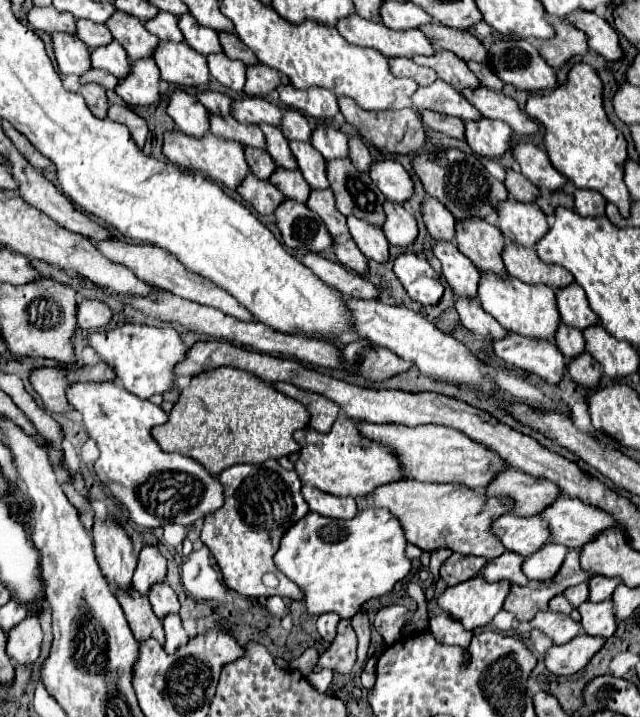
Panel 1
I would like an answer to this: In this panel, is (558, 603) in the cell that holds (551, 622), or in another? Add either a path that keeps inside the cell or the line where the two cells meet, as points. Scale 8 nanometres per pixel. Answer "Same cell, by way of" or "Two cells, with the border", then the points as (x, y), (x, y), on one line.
Two cells, with the border (549, 610), (552, 610), (553, 612), (565, 613), (566, 615), (571, 615), (575, 620), (580, 620)

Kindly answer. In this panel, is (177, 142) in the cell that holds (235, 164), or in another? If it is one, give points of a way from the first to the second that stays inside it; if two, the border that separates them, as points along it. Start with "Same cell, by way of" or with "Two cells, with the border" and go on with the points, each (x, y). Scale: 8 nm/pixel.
Same cell, by way of (205, 166), (187, 145)

